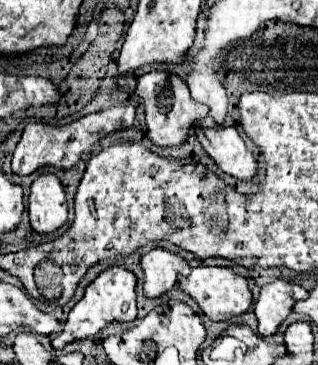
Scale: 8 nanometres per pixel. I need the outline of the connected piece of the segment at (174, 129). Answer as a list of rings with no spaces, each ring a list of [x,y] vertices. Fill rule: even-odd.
[[[152,71],[152,73],[142,75],[138,79],[136,95],[142,97],[144,107],[146,107],[146,125],[148,125],[146,135],[158,147],[176,147],[176,145],[186,143],[190,129],[208,115],[206,105],[198,105],[196,101],[192,101],[186,83],[164,71]]]

